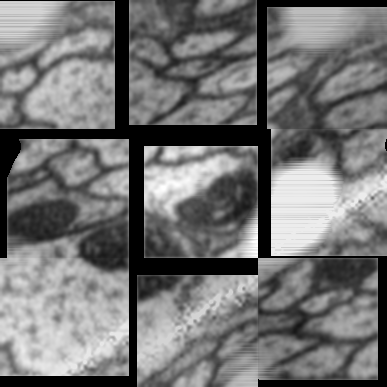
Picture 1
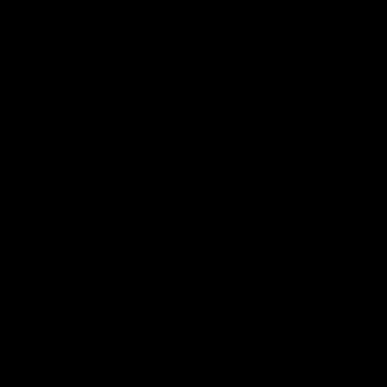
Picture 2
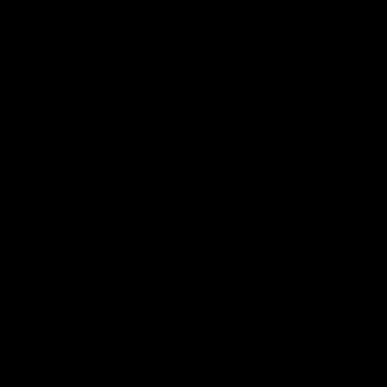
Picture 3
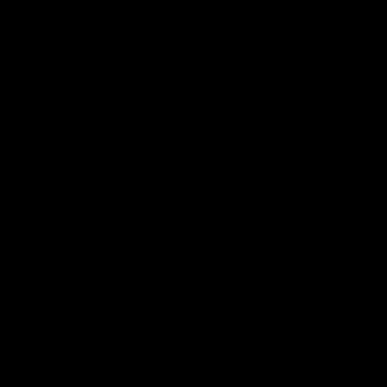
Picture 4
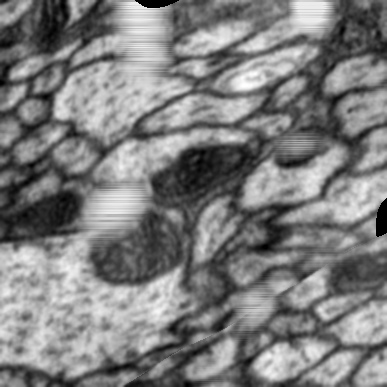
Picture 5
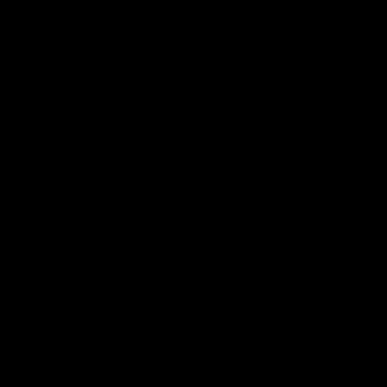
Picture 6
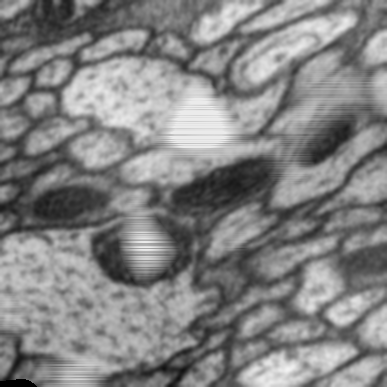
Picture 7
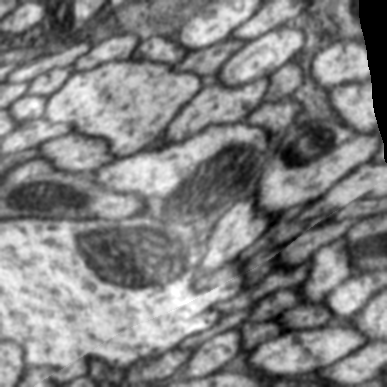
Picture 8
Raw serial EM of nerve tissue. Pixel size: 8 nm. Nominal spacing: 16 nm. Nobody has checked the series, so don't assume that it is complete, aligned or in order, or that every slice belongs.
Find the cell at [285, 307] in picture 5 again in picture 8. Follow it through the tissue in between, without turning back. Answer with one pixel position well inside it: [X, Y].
[329, 266]

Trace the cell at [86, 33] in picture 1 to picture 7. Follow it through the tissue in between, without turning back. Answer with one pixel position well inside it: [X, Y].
[127, 41]

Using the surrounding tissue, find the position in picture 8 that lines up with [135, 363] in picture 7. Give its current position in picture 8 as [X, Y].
[147, 349]

